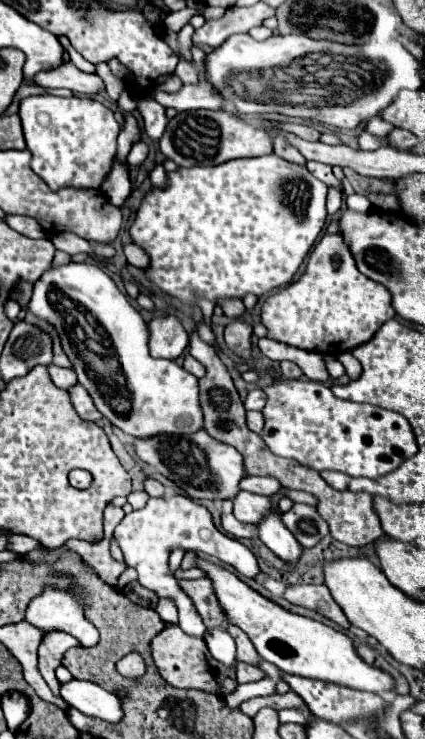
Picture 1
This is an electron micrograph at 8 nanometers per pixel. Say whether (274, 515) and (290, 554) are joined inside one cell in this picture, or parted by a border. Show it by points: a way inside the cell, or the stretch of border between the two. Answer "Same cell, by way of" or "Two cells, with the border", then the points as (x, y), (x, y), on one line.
Same cell, by way of (277, 542)

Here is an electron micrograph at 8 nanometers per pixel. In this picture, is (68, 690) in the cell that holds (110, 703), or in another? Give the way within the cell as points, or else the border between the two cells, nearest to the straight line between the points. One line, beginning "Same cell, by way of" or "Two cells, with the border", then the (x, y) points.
Same cell, by way of (89, 696)

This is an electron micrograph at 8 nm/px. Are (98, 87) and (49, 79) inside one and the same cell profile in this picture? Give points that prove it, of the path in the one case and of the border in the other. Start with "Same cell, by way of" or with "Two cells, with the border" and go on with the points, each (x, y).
Same cell, by way of (74, 81)

